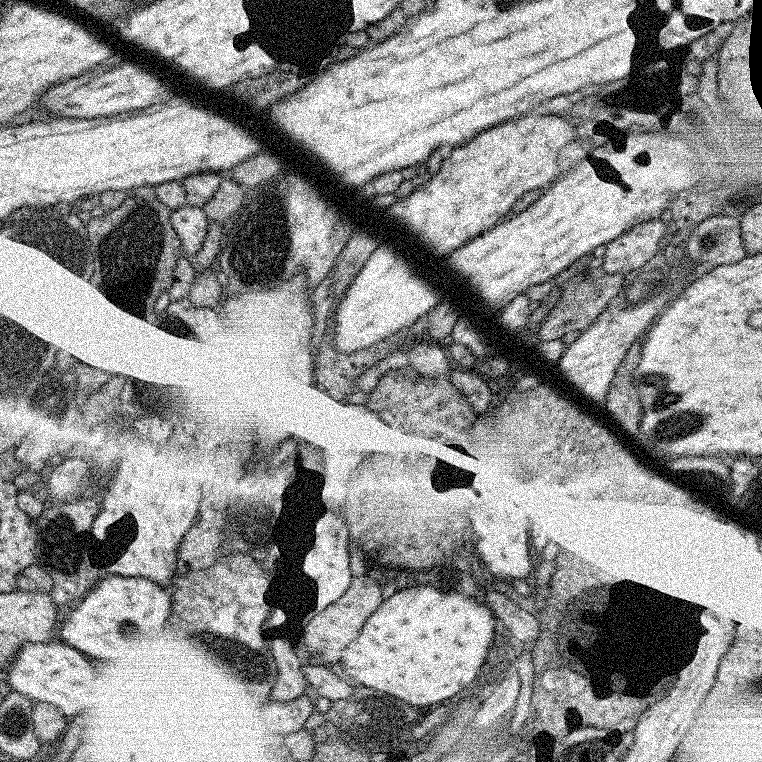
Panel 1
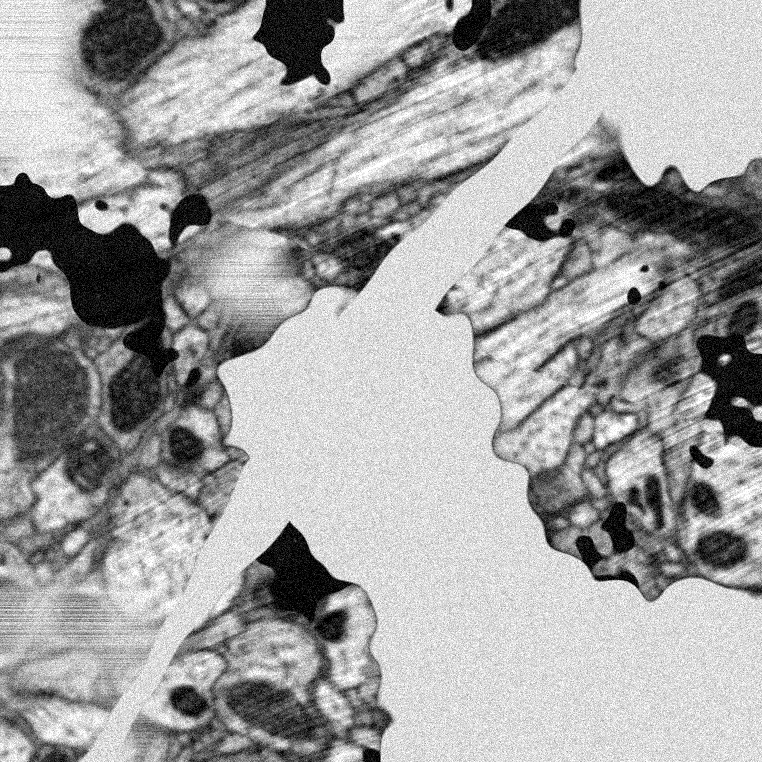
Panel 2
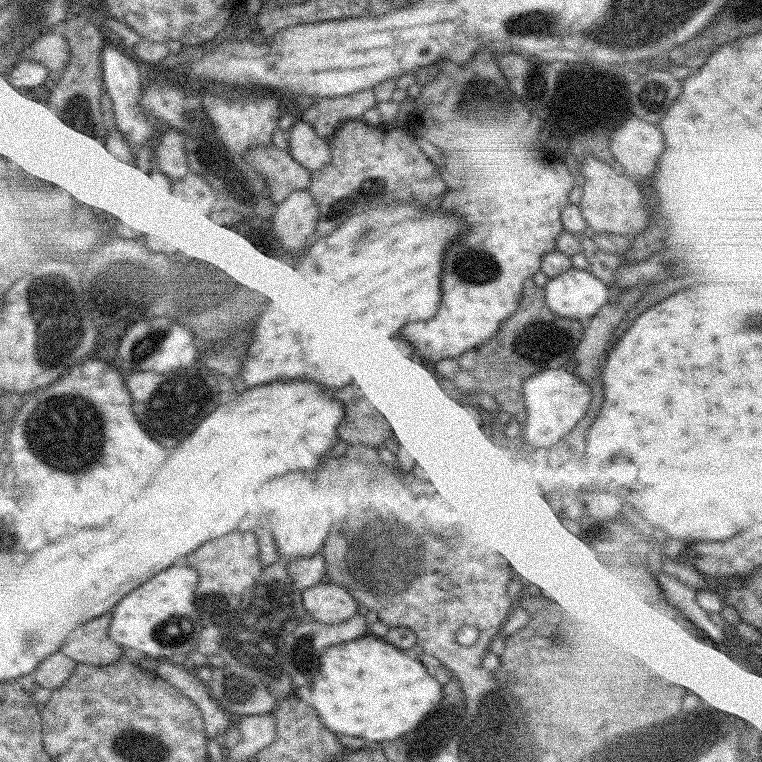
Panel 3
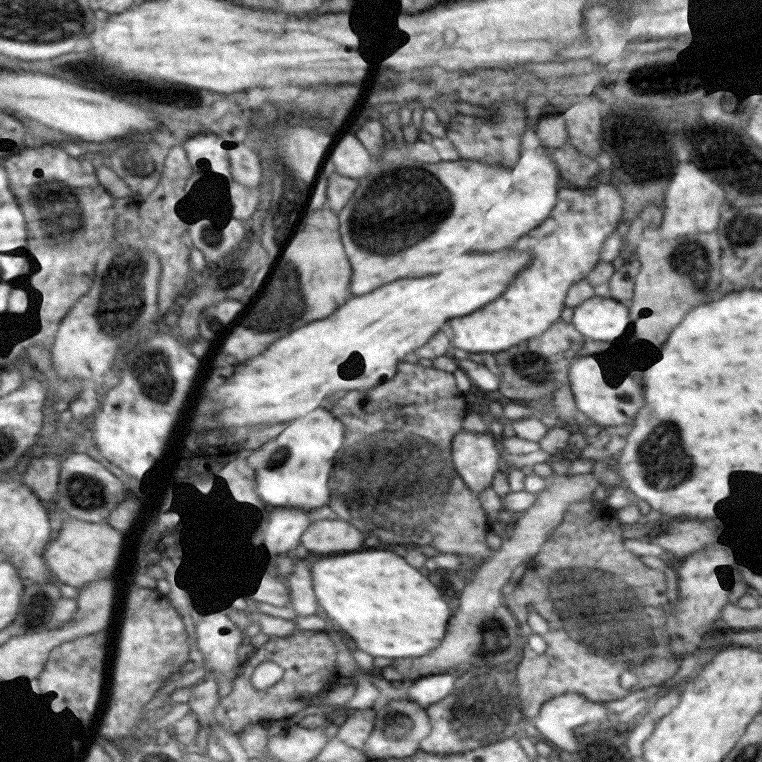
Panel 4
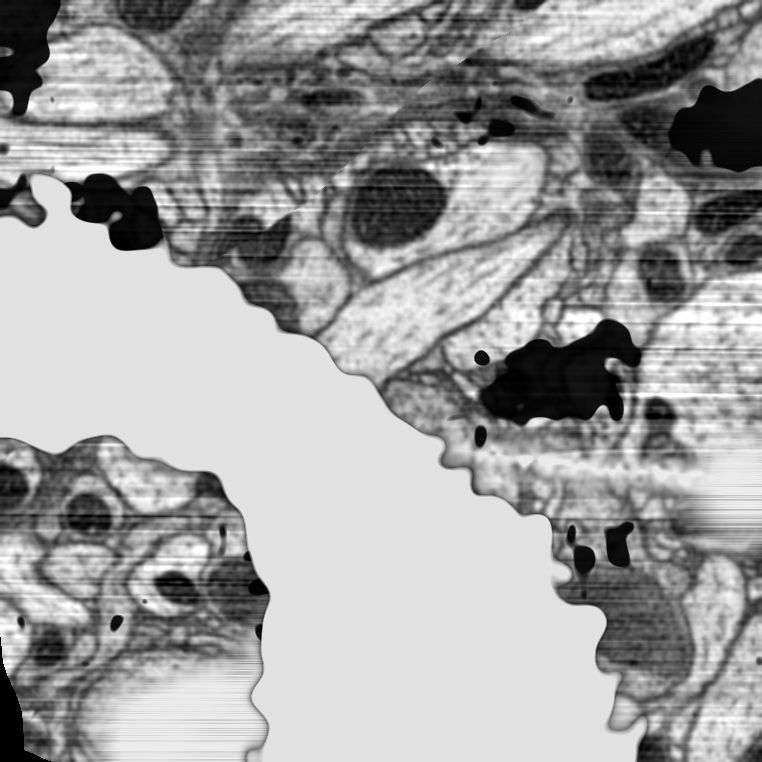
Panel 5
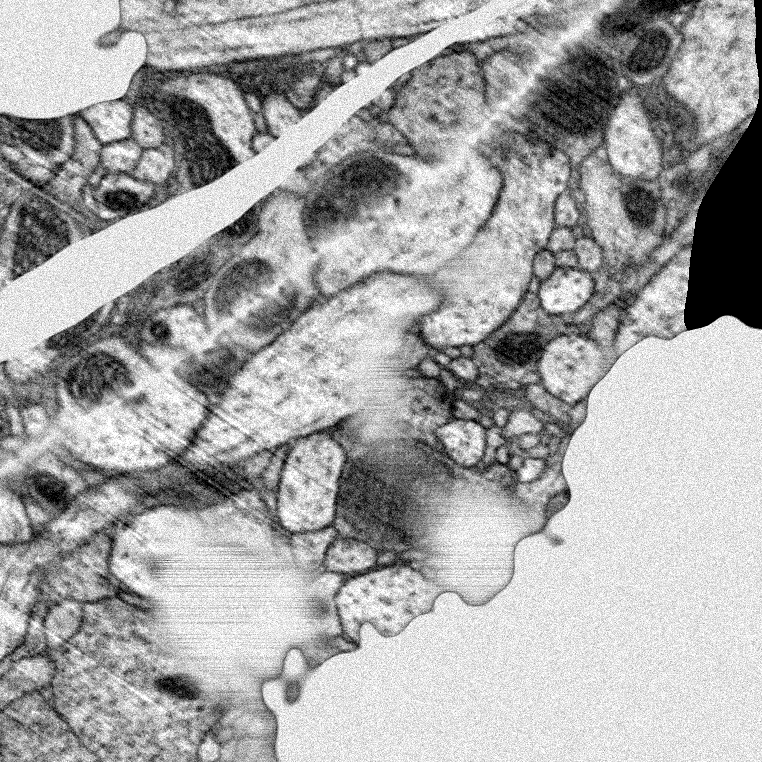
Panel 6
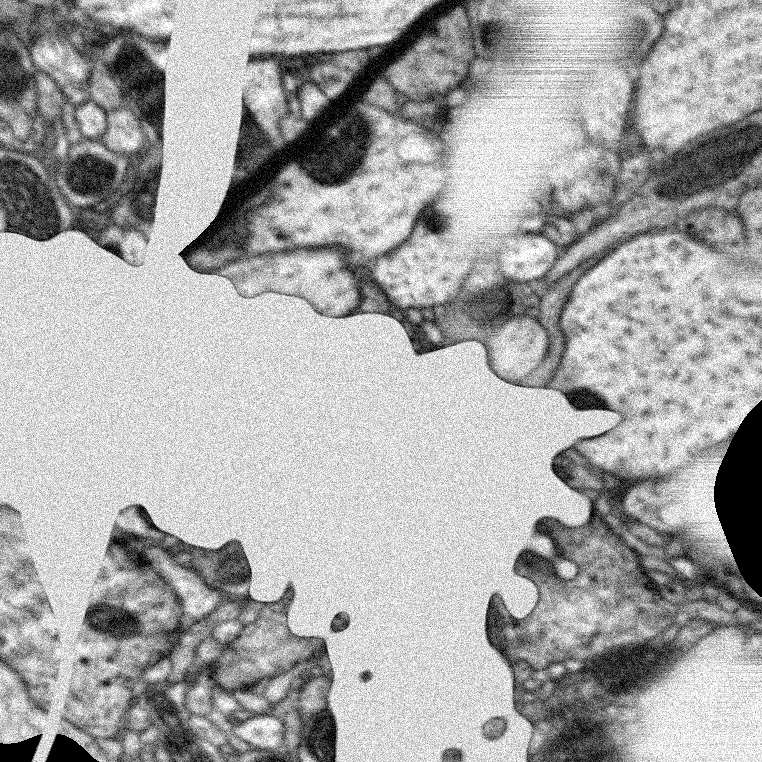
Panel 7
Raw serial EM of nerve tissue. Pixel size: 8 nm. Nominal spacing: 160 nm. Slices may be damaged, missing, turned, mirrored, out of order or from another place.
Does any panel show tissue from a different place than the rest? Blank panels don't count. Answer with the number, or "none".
none

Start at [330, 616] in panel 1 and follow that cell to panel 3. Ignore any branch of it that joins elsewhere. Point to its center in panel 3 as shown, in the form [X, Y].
[326, 603]

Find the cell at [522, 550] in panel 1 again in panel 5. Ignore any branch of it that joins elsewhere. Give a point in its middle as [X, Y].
[497, 486]

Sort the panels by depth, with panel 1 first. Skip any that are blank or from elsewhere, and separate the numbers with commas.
1, 2, 5, 4, 6, 7, 3

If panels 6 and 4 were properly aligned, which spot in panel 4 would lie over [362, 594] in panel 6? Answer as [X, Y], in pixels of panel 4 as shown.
[347, 575]

